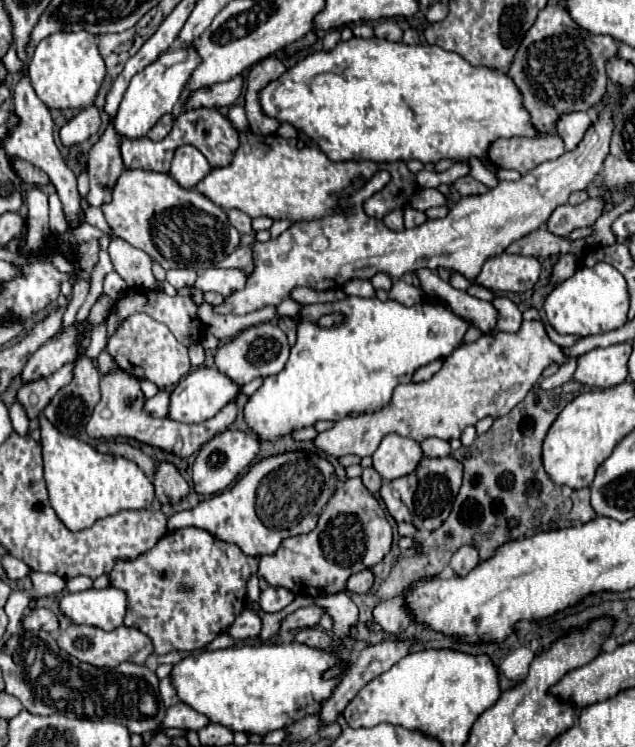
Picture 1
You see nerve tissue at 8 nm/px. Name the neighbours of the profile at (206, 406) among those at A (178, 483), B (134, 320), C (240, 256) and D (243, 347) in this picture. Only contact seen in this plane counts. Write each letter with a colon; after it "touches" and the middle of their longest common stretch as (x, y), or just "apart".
A: apart
B: touches (181, 379)
C: apart
D: touches (227, 376)

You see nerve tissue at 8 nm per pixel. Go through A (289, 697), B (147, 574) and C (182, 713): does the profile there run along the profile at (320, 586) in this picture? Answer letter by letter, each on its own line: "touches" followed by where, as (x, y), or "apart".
A: apart
B: touches (257, 565)
C: apart

